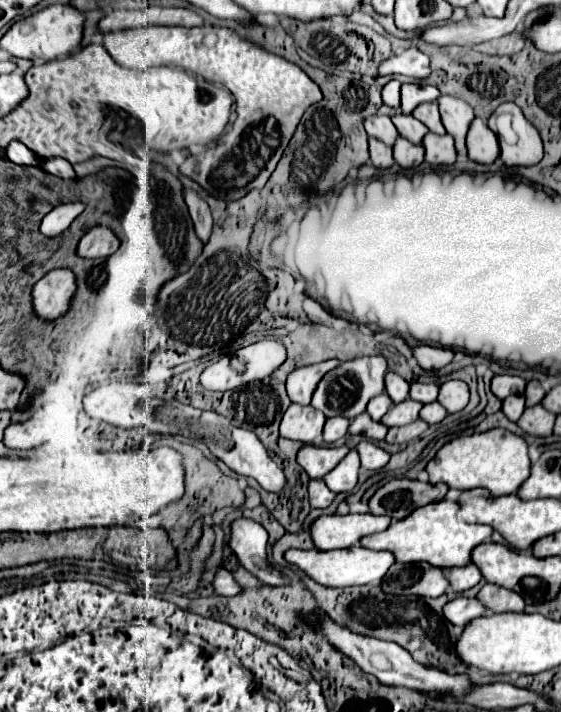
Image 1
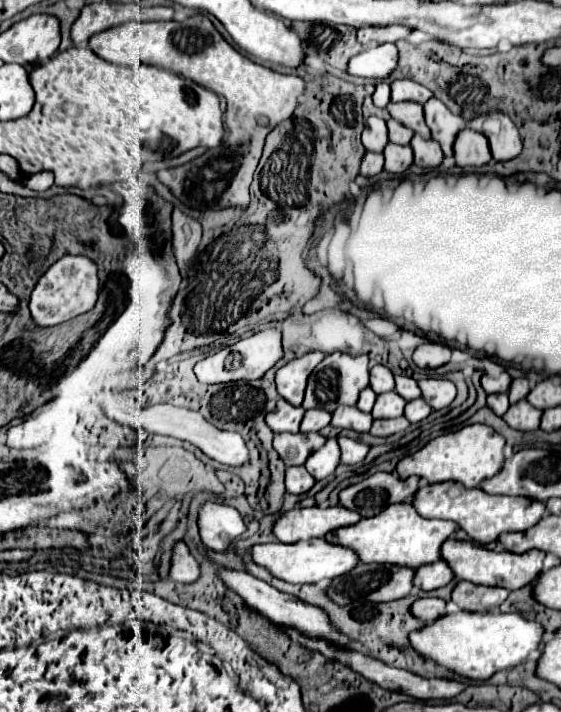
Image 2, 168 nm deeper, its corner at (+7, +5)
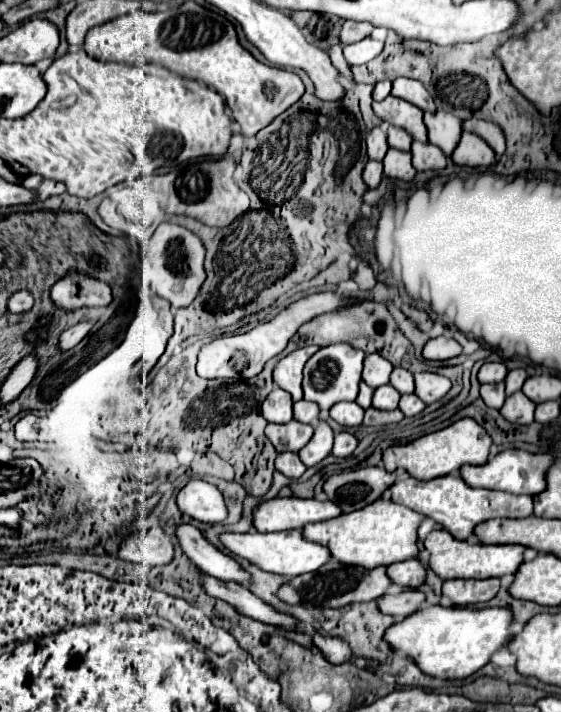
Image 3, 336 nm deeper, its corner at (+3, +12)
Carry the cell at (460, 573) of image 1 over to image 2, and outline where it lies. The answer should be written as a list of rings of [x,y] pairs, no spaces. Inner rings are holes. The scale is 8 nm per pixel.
[[[436,561],[428,565],[422,565],[414,573],[414,587],[422,591],[432,591],[438,589],[454,579],[450,567],[446,567],[446,561]]]

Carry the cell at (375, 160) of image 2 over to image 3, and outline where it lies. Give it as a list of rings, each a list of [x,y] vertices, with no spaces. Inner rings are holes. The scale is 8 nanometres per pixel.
[[[368,160],[366,168],[364,168],[364,182],[368,188],[376,188],[380,184],[382,178],[382,162],[378,160]]]

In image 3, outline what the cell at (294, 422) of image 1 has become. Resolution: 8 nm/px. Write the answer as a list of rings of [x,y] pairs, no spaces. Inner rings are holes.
[[[274,388],[268,398],[262,402],[262,414],[268,422],[278,422],[278,424],[286,424],[294,418],[294,410],[292,410],[292,396],[288,392],[284,392],[282,388]]]

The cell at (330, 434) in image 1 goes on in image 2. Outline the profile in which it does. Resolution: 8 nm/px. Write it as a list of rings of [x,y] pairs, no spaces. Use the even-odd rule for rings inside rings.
[[[308,409],[304,413],[304,419],[300,423],[300,431],[302,433],[308,433],[308,431],[320,431],[322,427],[326,427],[330,423],[332,415],[328,411],[322,411],[322,409]]]

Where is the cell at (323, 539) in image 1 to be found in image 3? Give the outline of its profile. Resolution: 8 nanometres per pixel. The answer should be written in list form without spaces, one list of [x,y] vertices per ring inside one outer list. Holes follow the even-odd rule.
[[[274,498],[262,502],[254,514],[254,528],[258,532],[282,532],[302,528],[310,522],[330,520],[342,514],[338,504],[326,500],[302,500],[302,498]]]

